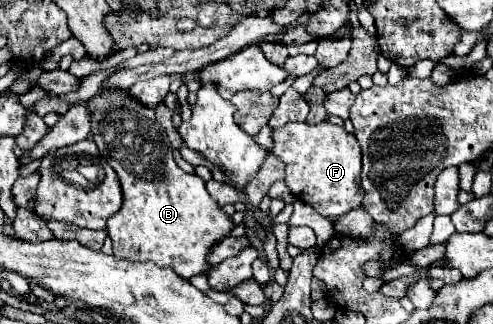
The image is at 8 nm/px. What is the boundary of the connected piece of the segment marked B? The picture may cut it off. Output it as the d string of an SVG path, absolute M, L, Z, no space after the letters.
M101 89L95 97L91 97L91 139L99 147L99 153L107 159L107 163L115 169L121 191L123 191L123 207L107 219L107 233L113 241L113 255L119 259L137 259L137 261L153 261L159 267L171 267L179 277L191 279L193 275L207 271L205 255L207 251L229 235L235 227L233 221L219 209L215 199L205 189L205 181L197 175L189 175L179 169L173 159L171 143L163 127L155 125L155 111L143 107L137 99L131 99L127 91L111 91Z

